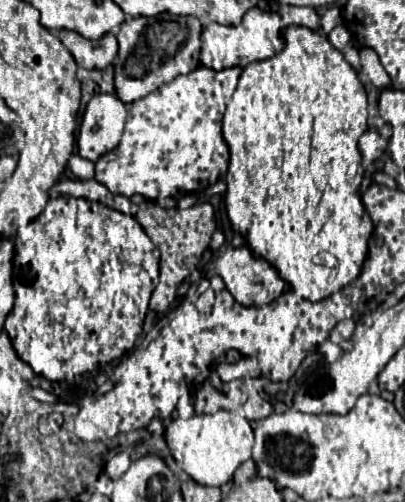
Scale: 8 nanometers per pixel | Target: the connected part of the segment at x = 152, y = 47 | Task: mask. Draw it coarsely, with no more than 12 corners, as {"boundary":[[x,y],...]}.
{"boundary":[[197,16],[117,30],[115,94],[135,102],[199,66]]}

